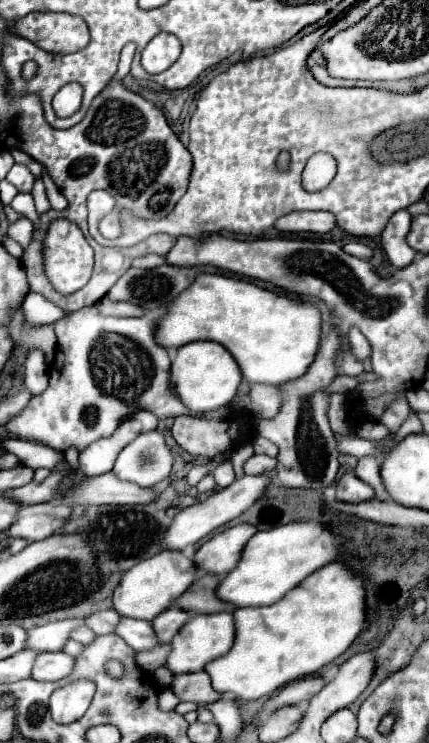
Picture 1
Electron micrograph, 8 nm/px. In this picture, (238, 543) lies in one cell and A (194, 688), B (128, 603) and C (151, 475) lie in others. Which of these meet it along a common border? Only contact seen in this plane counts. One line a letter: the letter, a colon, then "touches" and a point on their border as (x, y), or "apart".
A: apart
B: touches (196, 564)
C: apart

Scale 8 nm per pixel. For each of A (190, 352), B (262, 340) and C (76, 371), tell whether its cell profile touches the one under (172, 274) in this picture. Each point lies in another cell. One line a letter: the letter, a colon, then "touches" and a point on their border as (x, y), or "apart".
A: apart
B: touches (190, 285)
C: touches (156, 308)

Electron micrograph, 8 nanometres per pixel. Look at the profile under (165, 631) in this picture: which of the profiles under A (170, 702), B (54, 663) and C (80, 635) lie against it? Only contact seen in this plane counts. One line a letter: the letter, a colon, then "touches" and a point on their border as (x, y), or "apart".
A: apart
B: apart
C: apart

